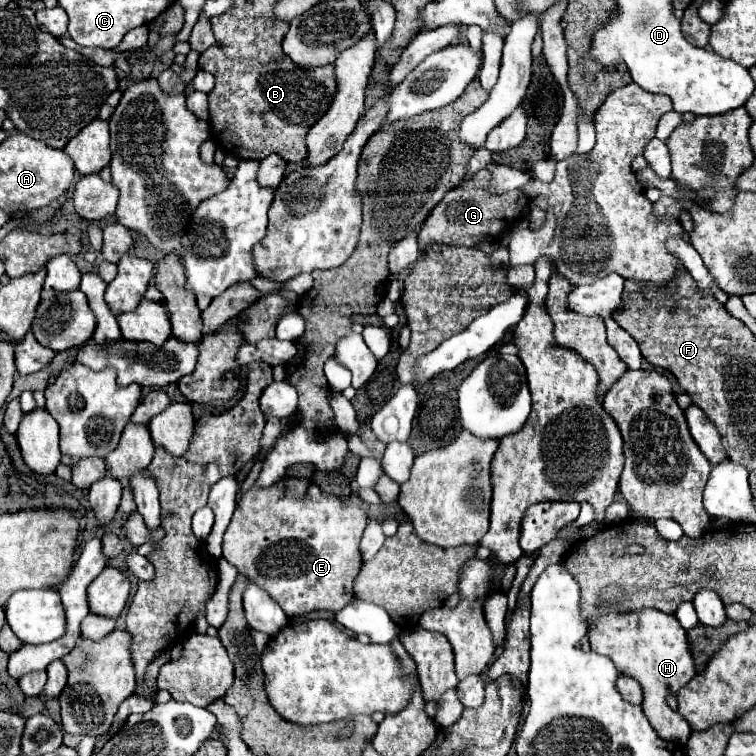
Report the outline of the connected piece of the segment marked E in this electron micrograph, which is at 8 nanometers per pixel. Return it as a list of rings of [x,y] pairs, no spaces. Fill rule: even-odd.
[[[281,479],[271,487],[251,487],[239,501],[223,537],[223,557],[249,581],[267,591],[289,615],[311,611],[341,611],[353,599],[353,579],[361,569],[359,541],[367,527],[367,513],[361,507],[345,505],[337,497],[323,493],[317,485],[301,479]]]

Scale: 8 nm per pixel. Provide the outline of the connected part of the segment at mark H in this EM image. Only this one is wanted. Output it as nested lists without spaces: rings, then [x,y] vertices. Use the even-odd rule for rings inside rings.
[[[615,607],[597,619],[597,623],[589,631],[589,643],[595,653],[607,655],[619,673],[625,673],[639,681],[643,689],[643,713],[653,725],[653,729],[669,741],[677,741],[681,745],[687,743],[691,735],[689,723],[667,705],[667,697],[675,695],[683,685],[687,685],[695,677],[695,661],[687,643],[687,633],[679,625],[675,615],[667,615],[661,611],[645,609],[637,613],[619,613]]]

